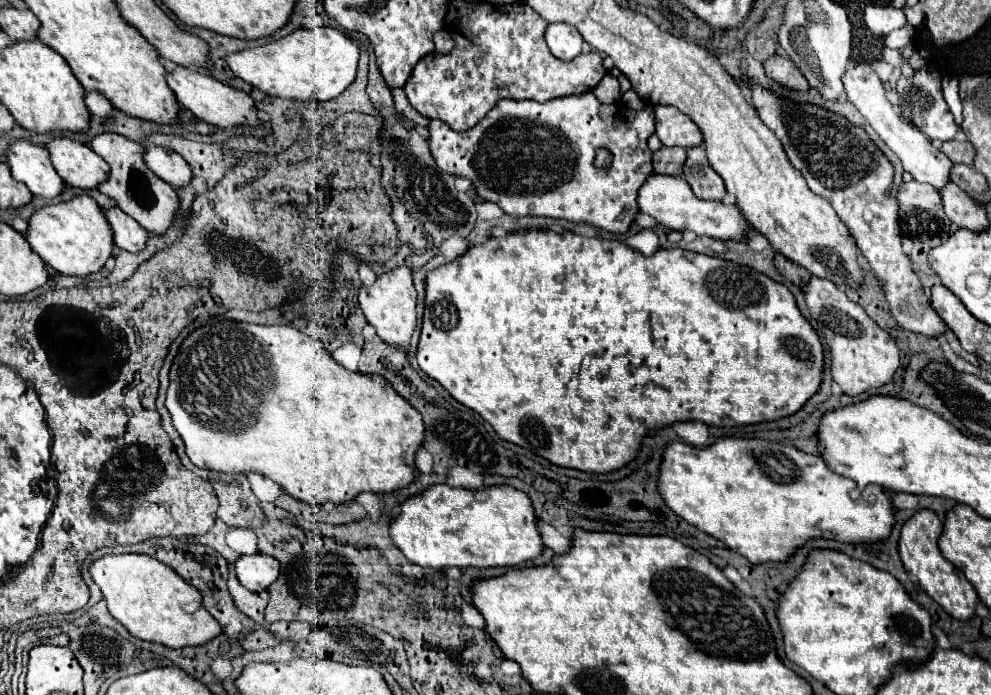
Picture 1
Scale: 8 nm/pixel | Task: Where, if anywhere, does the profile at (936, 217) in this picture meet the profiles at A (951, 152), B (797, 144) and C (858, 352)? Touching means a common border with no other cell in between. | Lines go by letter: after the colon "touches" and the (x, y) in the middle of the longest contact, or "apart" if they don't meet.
A: apart
B: touches (897, 213)
C: apart

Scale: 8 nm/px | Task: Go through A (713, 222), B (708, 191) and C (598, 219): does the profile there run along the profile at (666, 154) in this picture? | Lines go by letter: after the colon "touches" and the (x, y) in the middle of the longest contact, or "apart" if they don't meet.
A: touches (666, 174)
B: touches (683, 161)
C: touches (651, 162)

